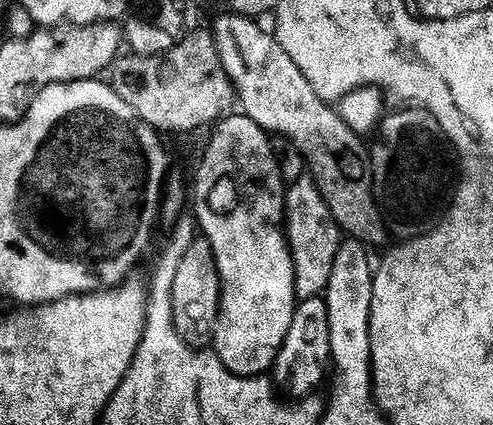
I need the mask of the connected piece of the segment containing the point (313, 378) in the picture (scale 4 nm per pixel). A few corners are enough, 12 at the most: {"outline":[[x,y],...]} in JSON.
{"outline":[[323,296],[299,300],[275,359],[287,398],[328,379],[329,310]]}

